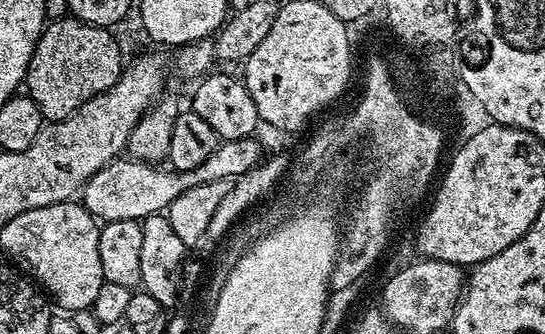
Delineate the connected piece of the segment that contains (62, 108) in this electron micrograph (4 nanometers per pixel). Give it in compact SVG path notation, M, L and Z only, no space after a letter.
M66 17L47 22L41 28L38 44L30 53L30 64L24 76L24 87L30 99L36 101L43 120L66 119L84 101L112 89L124 70L124 54L118 47L113 30L82 23Z

